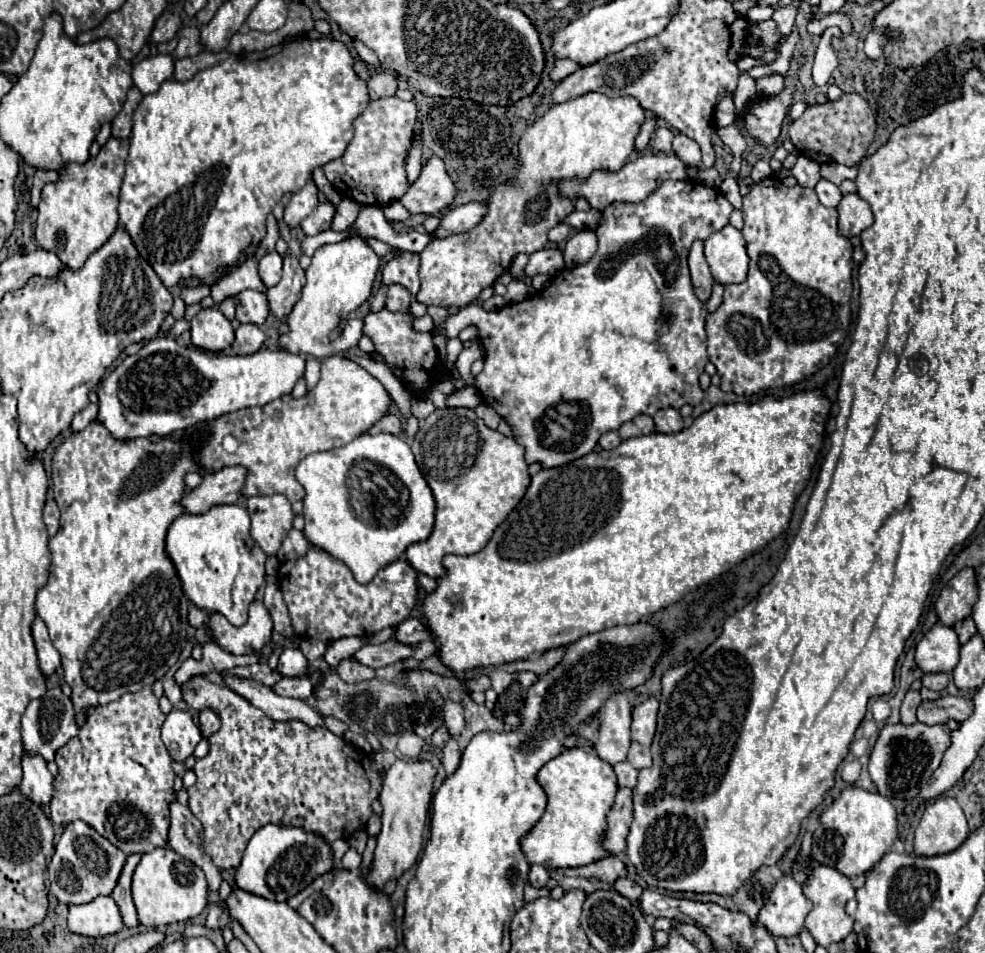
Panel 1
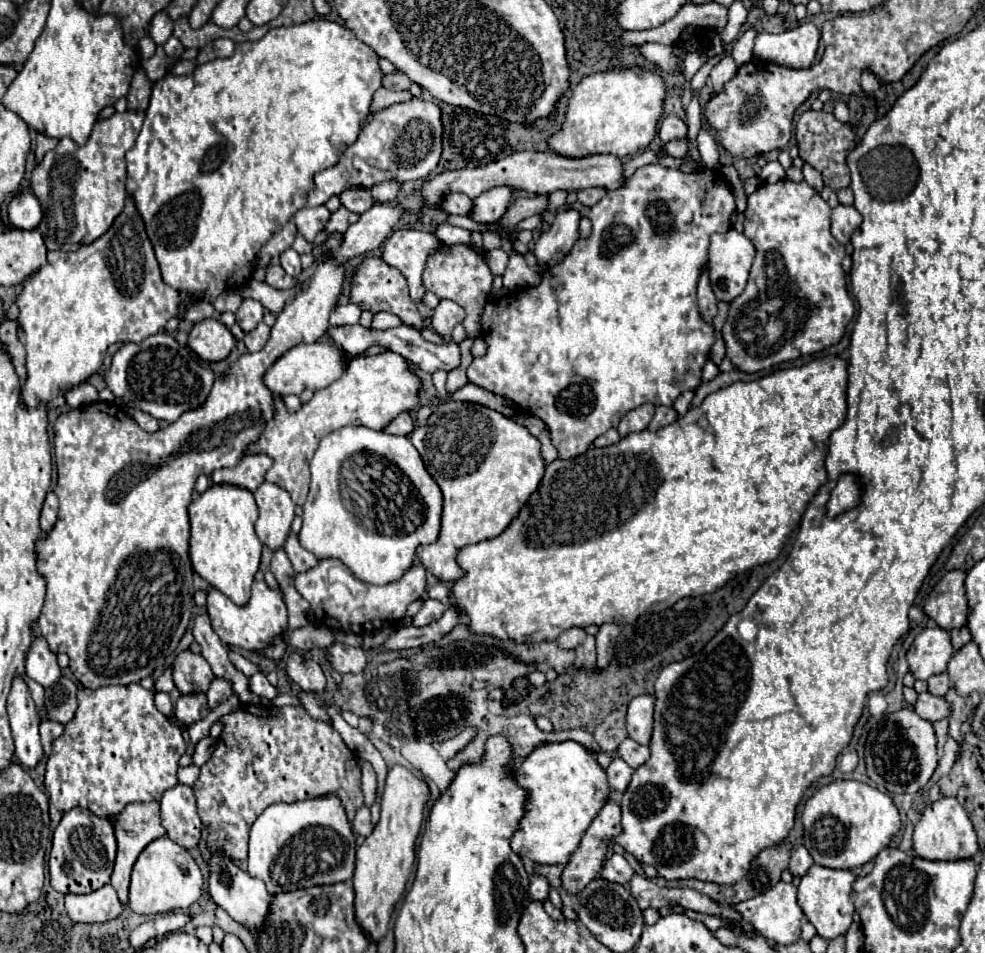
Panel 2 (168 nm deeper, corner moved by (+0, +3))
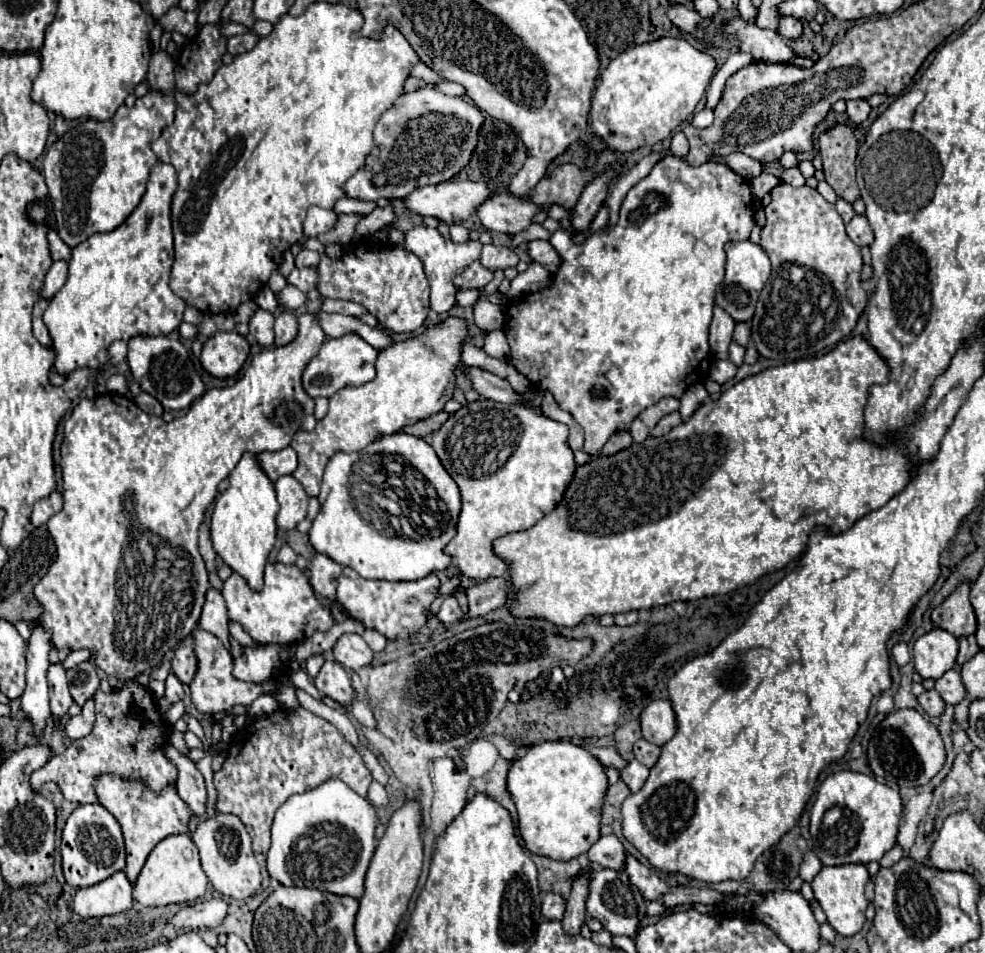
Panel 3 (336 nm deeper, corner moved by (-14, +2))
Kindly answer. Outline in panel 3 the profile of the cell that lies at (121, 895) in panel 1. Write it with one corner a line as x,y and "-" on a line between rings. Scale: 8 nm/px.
100,776
96,780
96,794
100,804
112,812
112,816
118,820
118,824
122,826
122,834
126,840
126,876
128,880
134,884
148,854
152,852
152,848
172,836
172,834
186,834
188,832
188,824
190,824
190,812
188,806
178,798
176,788
168,786
164,788
162,794
154,794
148,788
140,786
140,784
132,784
126,780
118,780
112,776

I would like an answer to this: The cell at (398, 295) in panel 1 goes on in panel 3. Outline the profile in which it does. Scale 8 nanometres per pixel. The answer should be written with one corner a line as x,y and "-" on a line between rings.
356,244
356,250
346,250
340,260
330,260
322,256
318,268
294,268
288,278
288,284
296,286
302,292
308,292
320,286
324,298
342,298
360,302
370,314
374,314
382,328
390,332
414,332
422,326
428,316
428,280
422,268
422,262
404,248
386,246
386,248
368,248
368,244

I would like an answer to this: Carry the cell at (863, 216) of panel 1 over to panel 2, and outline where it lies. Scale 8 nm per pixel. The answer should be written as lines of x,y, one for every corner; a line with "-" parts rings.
838,205
832,209
832,235
838,243
846,245
850,237
860,229
862,215
850,205

